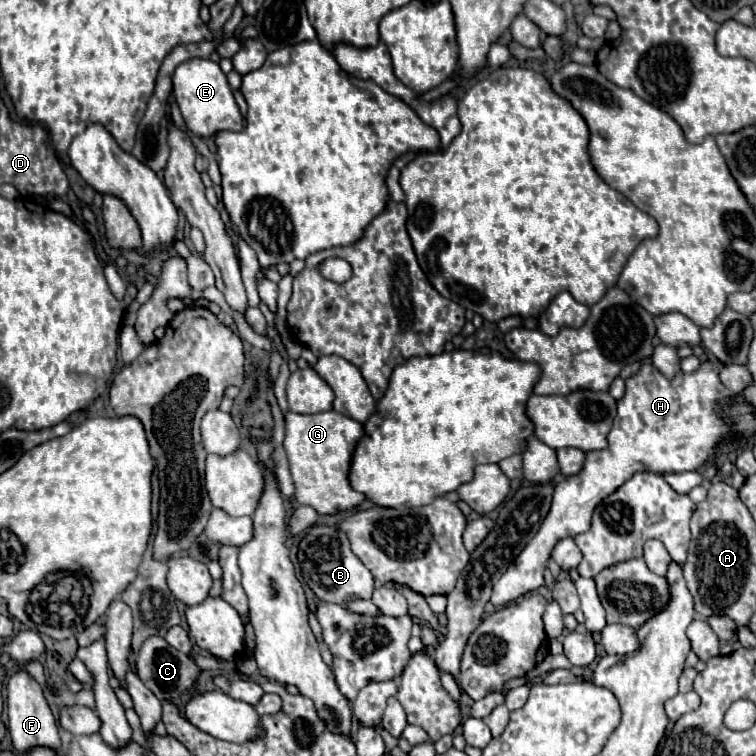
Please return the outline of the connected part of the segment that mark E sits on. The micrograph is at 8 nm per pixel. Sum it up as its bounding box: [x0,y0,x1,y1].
[173,58,243,138]

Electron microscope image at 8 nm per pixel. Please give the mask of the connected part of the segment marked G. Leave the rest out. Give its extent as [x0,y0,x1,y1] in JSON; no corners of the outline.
[285,410,365,514]

